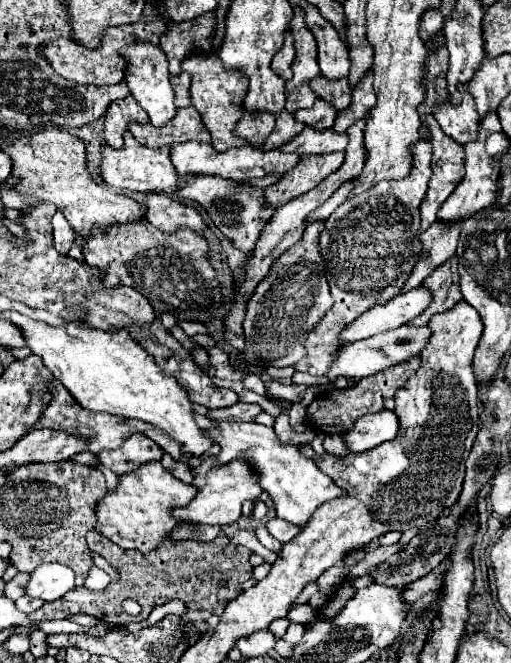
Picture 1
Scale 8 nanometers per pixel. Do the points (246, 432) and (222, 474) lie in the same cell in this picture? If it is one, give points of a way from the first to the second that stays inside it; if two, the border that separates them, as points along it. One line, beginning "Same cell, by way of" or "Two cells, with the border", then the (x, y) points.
Two cells, with the border (218, 455), (218, 462), (222, 464), (228, 463), (237, 457), (244, 457), (251, 461), (259, 472), (260, 486), (264, 490)

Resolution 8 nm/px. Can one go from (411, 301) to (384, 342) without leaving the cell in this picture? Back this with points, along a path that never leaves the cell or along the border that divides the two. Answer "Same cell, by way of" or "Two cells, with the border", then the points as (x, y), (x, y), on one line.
Two cells, with the border (348, 343), (368, 339), (369, 337), (377, 336), (379, 333), (384, 333), (390, 331), (391, 329), (396, 329), (401, 325), (411, 324)

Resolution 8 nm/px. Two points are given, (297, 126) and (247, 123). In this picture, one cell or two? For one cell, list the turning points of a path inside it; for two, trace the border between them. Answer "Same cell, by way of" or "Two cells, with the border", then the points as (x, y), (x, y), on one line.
Two cells, with the border (260, 147), (263, 146), (263, 143), (267, 140), (267, 137), (275, 128), (276, 116)

